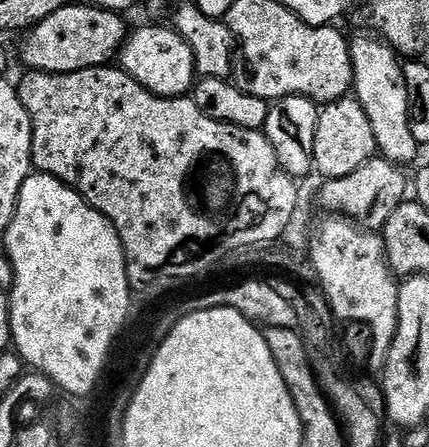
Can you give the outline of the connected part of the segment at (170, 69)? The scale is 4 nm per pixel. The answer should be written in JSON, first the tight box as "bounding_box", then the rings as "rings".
{"bounding_box":[120,24,196,96],"rings":[[[150,24],[129,33],[120,53],[120,67],[144,90],[157,96],[186,96],[196,83],[194,55],[189,39],[170,28]]]}

